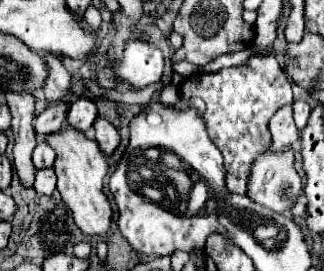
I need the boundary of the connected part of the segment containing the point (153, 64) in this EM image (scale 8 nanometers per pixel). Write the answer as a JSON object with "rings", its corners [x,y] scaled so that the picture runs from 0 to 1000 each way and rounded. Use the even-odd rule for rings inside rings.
{"rings":[[[417,144],[392,159],[380,225],[355,255],[380,299],[398,299],[417,328],[441,328],[503,284],[503,240],[509,210],[497,181]]]}

